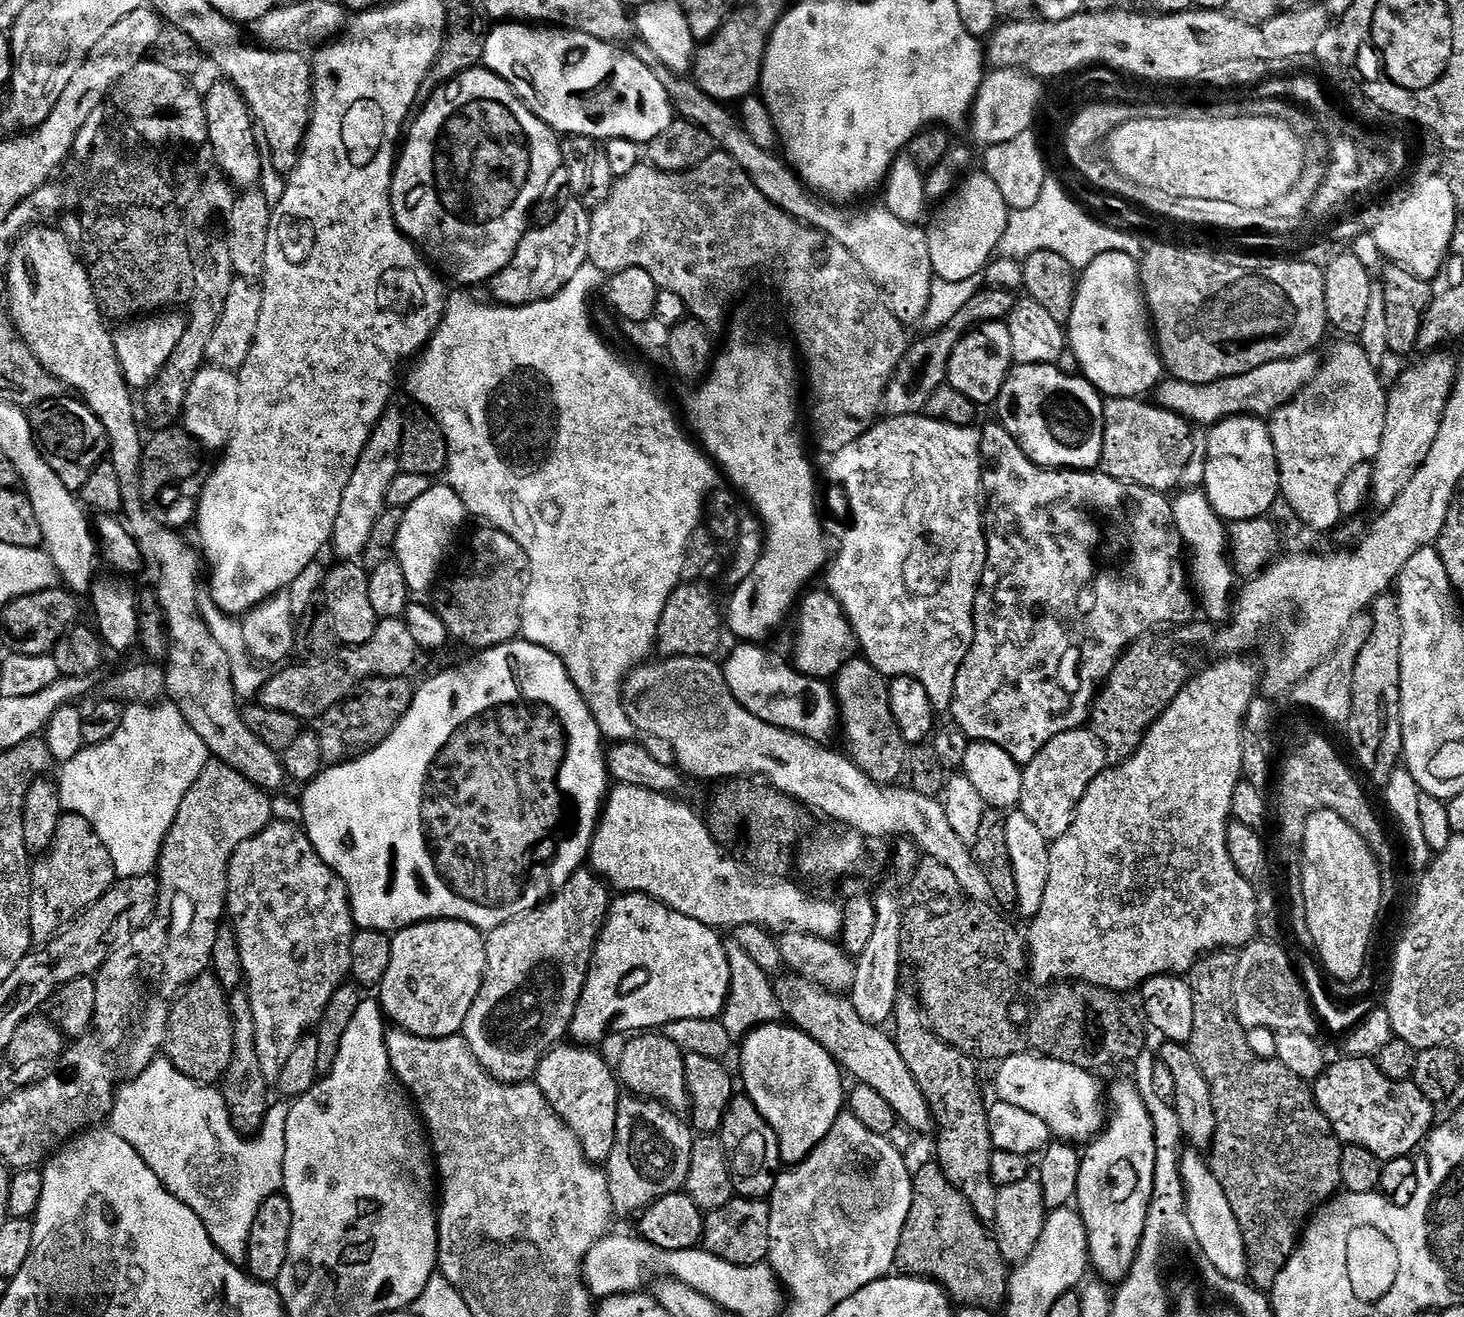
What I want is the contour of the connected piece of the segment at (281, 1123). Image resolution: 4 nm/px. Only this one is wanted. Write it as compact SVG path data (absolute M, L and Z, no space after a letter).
M157 1058L142 1073L119 1085L110 1115L110 1131L132 1145L144 1160L144 1165L160 1179L170 1195L194 1210L218 1251L223 1256L236 1258L239 1252L241 1255L247 1249L250 1226L254 1226L254 1218L260 1207L281 1191L288 1110L287 1103L273 1103L264 1114L263 1124L253 1135L257 1136L247 1140L244 1137L247 1135L233 1125L228 1107L224 1105L223 1091L212 1086L201 1086L182 1075L167 1059Z

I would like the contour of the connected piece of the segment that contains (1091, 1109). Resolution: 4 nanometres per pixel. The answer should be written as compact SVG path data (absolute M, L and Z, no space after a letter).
M1017 1054L999 1061L996 1072L996 1097L1001 1104L1038 1114L1042 1122L1064 1142L1088 1142L1101 1131L1102 1088L1087 1068L1075 1068L1035 1054Z

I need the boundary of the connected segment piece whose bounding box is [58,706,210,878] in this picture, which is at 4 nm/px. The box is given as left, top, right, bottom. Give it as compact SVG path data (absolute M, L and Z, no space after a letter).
M175 706L160 710L140 710L137 716L125 715L110 742L85 746L73 760L59 769L60 806L65 813L75 813L88 823L102 846L110 854L117 877L147 876L157 867L164 840L176 821L182 798L198 782L202 770L210 762L208 747L182 718Z

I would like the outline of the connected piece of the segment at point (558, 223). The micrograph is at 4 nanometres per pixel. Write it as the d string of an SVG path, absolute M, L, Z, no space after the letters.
M579 207L564 208L549 224L525 232L512 263L492 277L491 299L509 308L521 308L523 304L548 300L561 292L566 282L570 282L570 278L574 278L574 274L585 267L588 259L588 241L584 229L586 220L580 215L582 212Z

